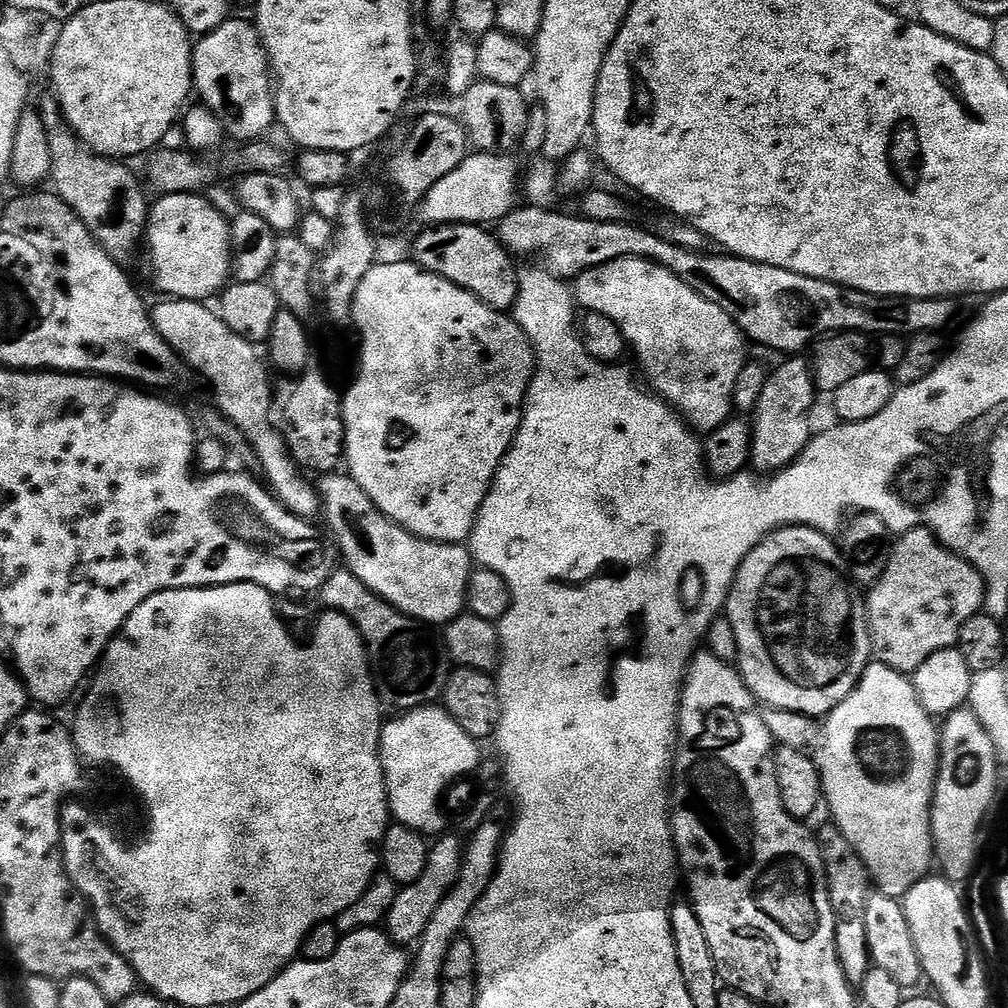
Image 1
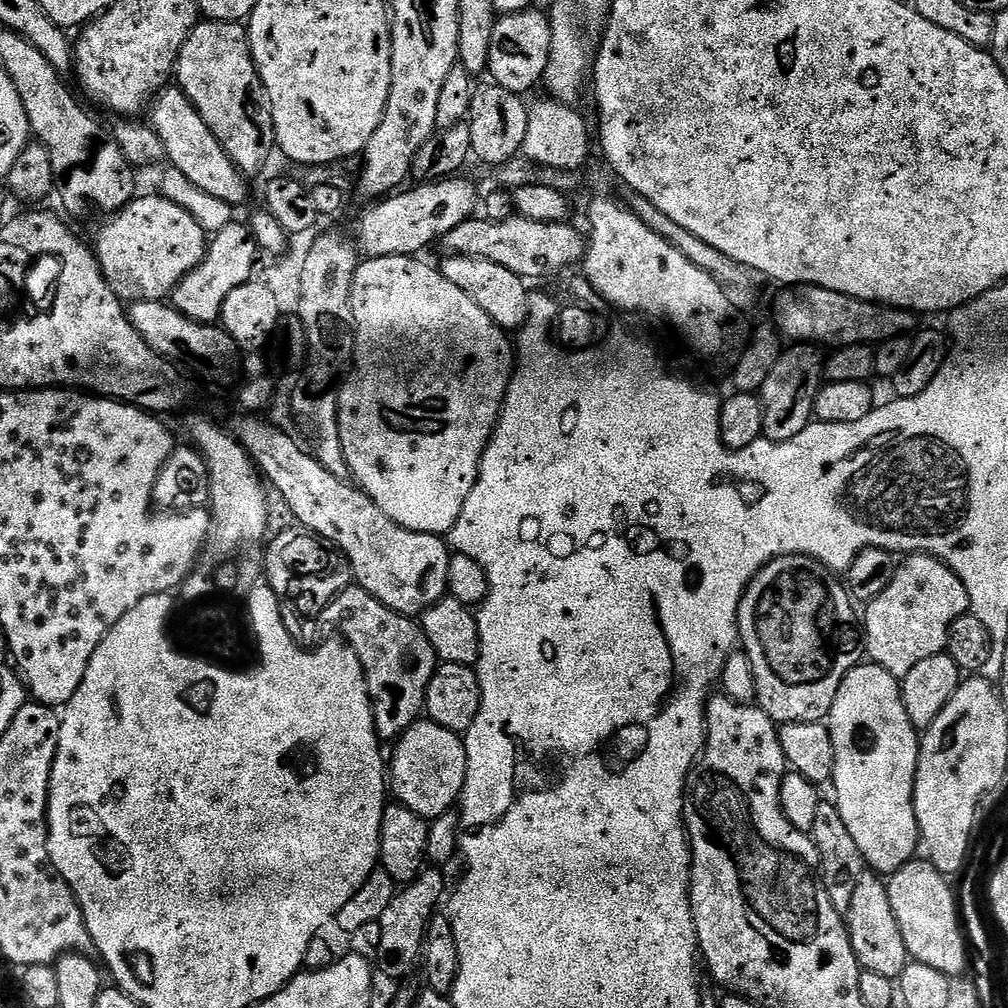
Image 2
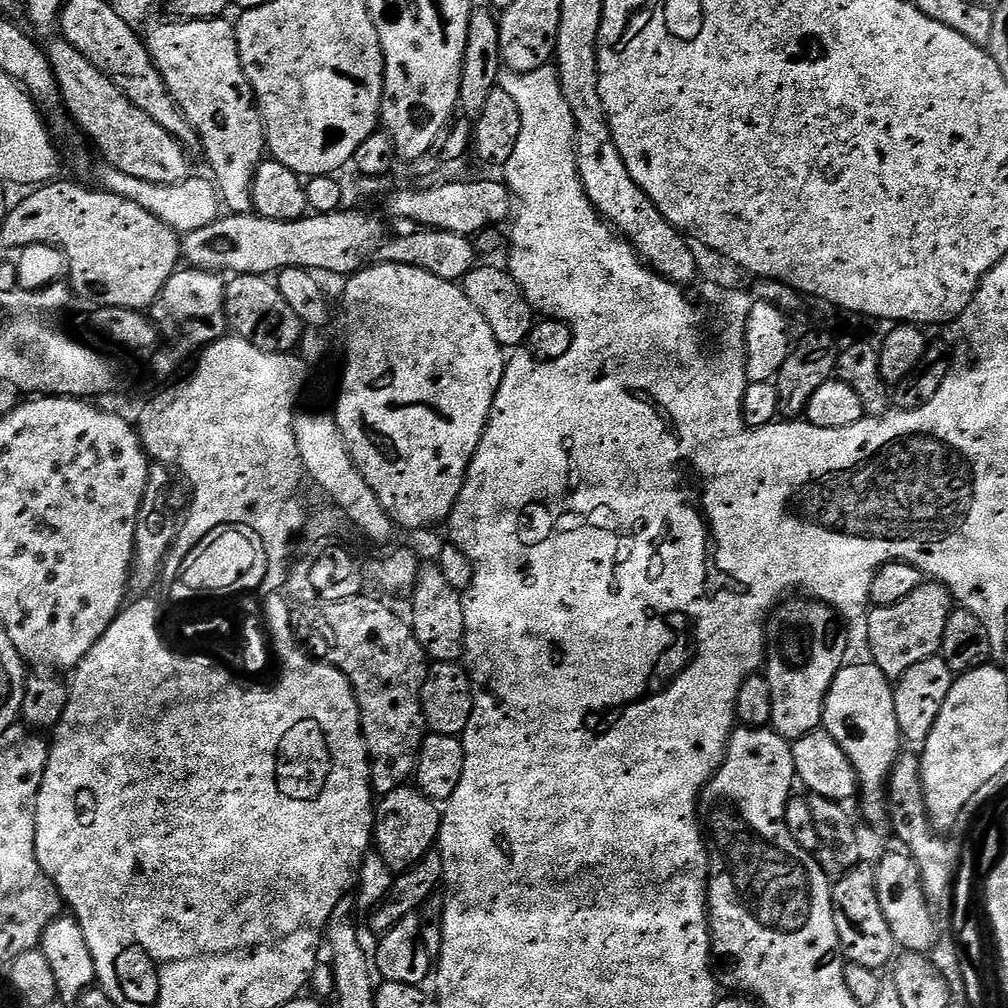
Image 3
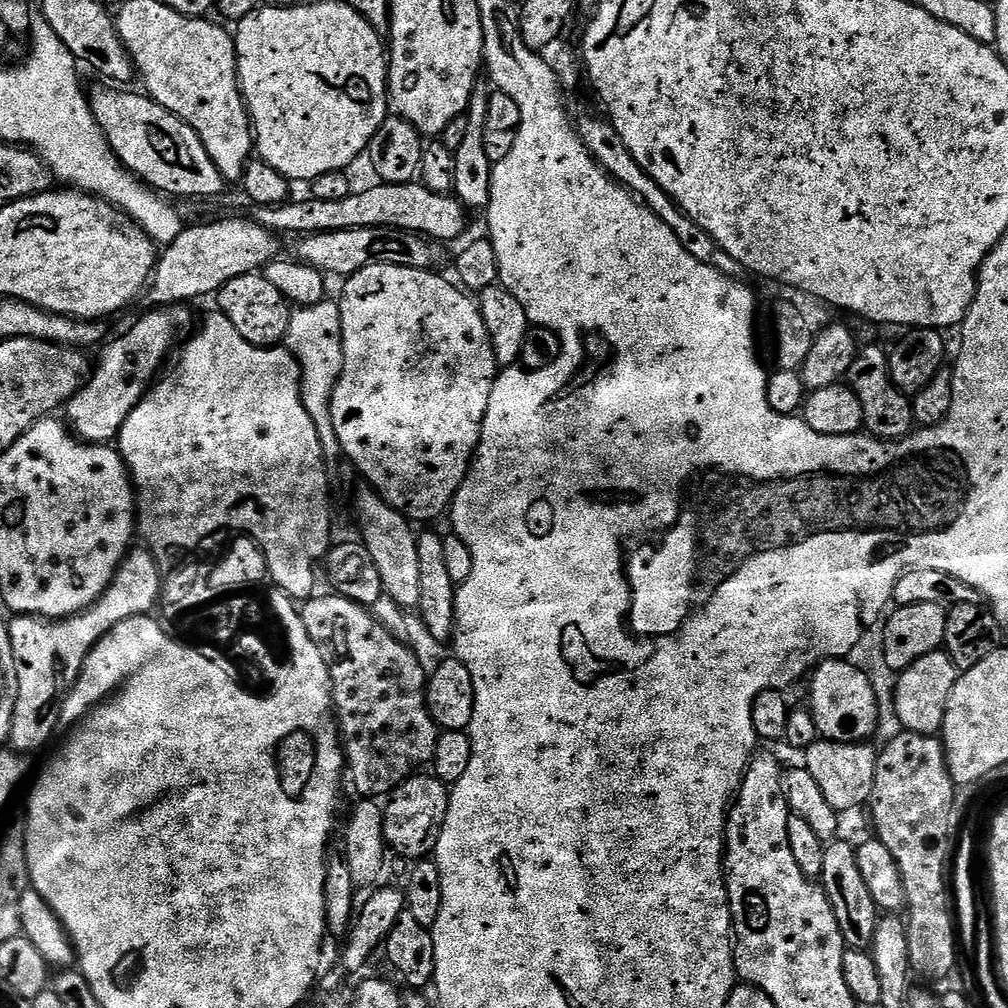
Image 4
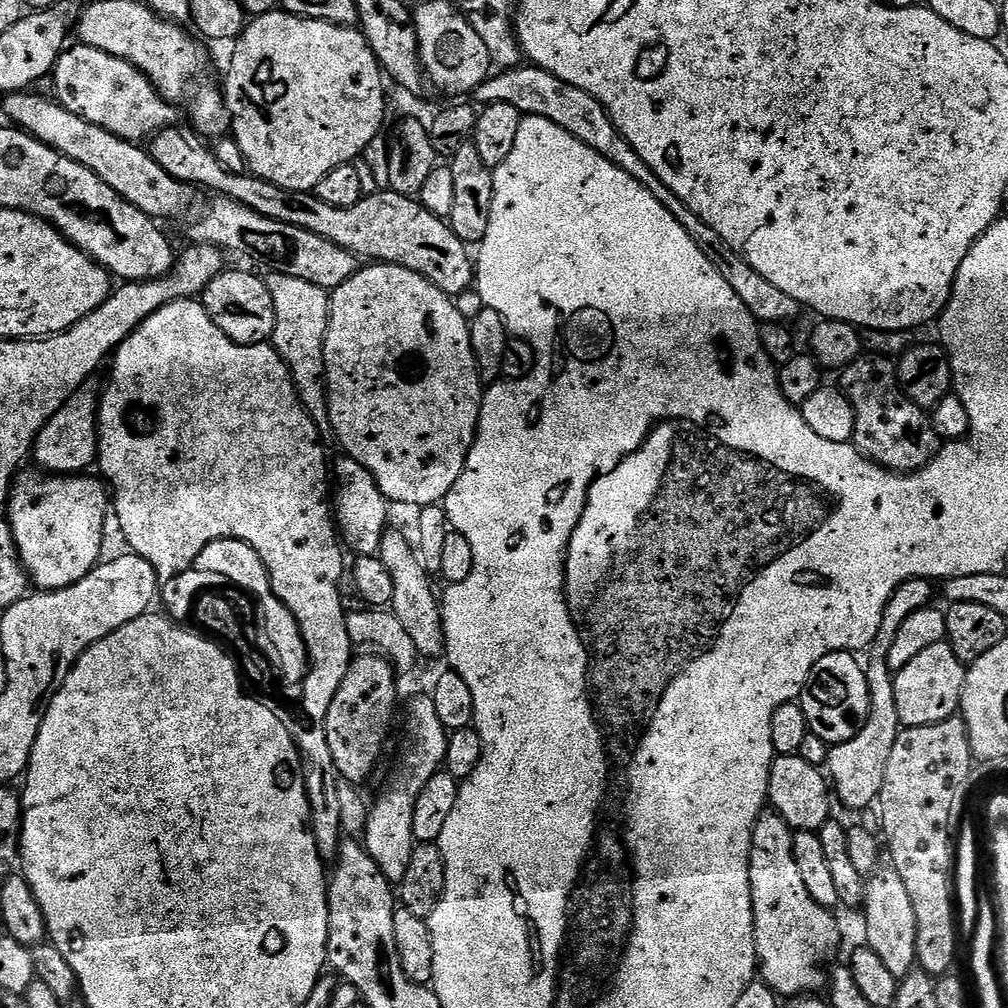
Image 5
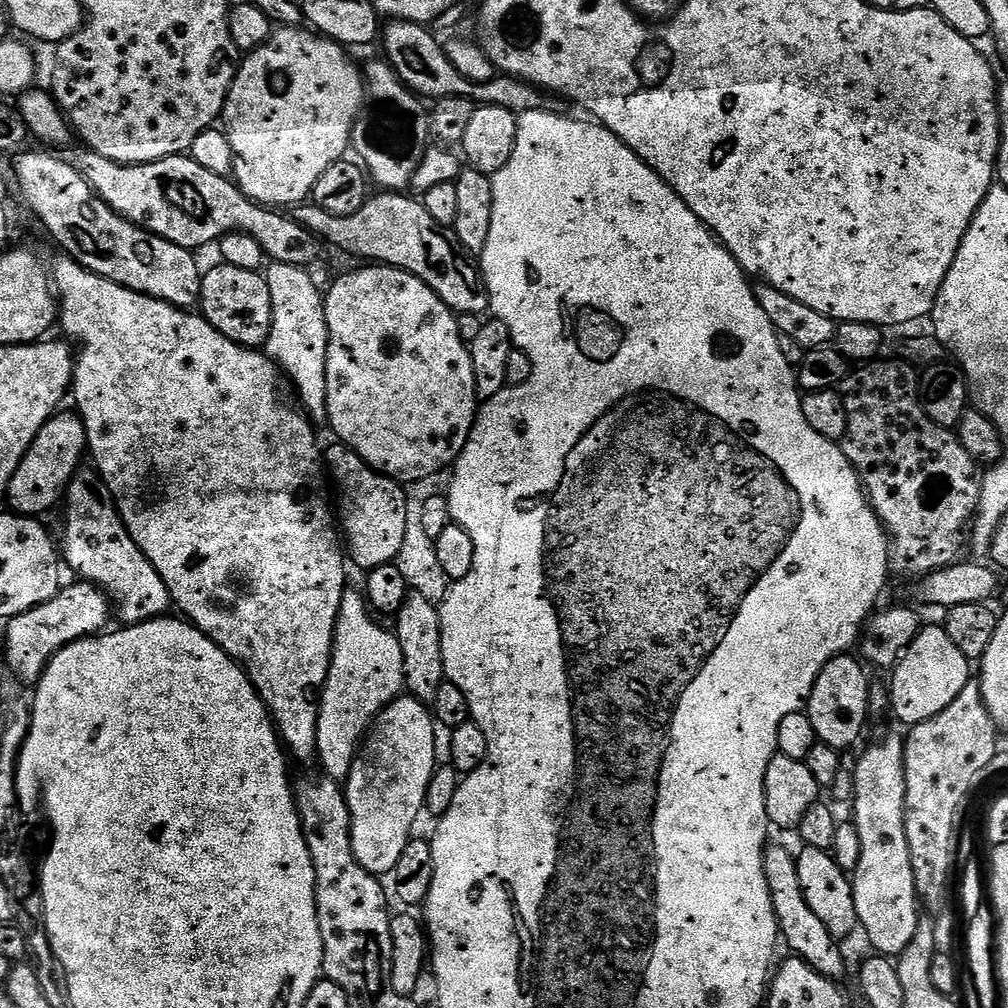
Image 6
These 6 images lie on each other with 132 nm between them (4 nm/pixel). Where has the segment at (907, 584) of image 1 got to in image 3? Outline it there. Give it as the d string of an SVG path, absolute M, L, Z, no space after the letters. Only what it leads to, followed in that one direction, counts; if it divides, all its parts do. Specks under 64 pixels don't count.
M939 582L920 584L918 590L914 590L914 594L902 598L902 602L894 602L894 606L873 607L866 616L866 621L868 620L868 648L872 651L871 663L878 665L889 678L898 678L902 674L906 674L906 670L910 670L910 666L918 666L918 662L937 655L942 646L942 638L946 634L946 622L953 610L952 594Z

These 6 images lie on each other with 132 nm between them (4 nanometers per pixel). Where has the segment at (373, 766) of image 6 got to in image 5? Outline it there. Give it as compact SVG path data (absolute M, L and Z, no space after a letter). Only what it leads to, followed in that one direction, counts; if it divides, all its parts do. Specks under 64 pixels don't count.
M431 695L416 696L408 704L408 737L404 740L404 753L400 756L400 765L396 768L396 773L392 776L392 781L388 784L388 789L381 794L368 809L368 824L364 827L362 833L362 843L368 849L370 858L378 862L378 870L388 879L388 883L398 886L402 878L406 878L406 869L410 866L410 854L416 844L413 830L413 812L414 802L418 794L422 792L422 786L434 778L434 774L441 771L444 759L446 758L446 746L448 745L448 729L442 726L441 720L438 719L438 710L434 710L434 702Z

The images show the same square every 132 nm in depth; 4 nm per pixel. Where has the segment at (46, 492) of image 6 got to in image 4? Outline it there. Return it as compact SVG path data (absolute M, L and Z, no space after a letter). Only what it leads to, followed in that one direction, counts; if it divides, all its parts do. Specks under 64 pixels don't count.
M183 303L155 307L154 312L142 317L125 336L109 339L103 345L100 365L93 370L92 377L90 372L66 405L66 423L84 443L111 445L119 437L126 418L130 418L130 410L134 410L149 392L158 373L165 367L164 359L173 355L176 339L193 327L192 312L188 308L191 307Z

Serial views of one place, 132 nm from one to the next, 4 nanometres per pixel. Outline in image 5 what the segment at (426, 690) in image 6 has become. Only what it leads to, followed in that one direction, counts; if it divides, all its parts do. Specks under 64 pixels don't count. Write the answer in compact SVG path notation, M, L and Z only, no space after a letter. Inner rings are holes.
M393 530L384 533L378 551L382 566L390 572L390 579L394 584L394 598L390 610L402 622L406 634L410 638L412 648L424 656L445 655L443 618L441 616L441 601L432 593L433 577L422 566L417 551L402 535ZM420 651L420 652L419 652Z

